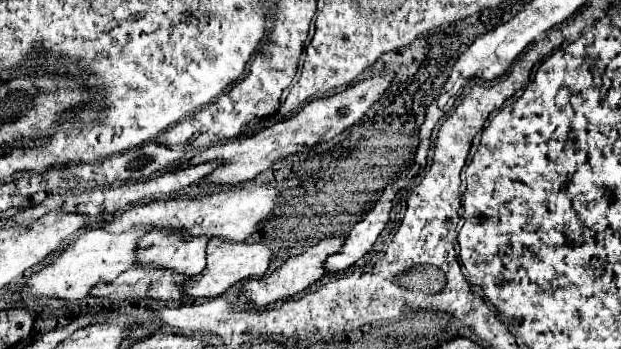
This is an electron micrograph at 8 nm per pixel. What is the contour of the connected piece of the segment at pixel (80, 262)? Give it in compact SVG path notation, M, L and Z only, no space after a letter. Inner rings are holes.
M139 224L121 234L111 234L103 228L89 230L79 238L75 238L71 244L67 244L67 248L59 254L59 258L53 264L33 274L27 286L23 288L23 292L27 296L37 296L37 298L43 298L43 296L49 296L49 298L55 296L55 298L67 298L67 300L85 298L95 284L111 282L115 276L119 276L123 270L135 264L137 252L139 252L139 240L149 230L151 226L145 226L145 224Z

